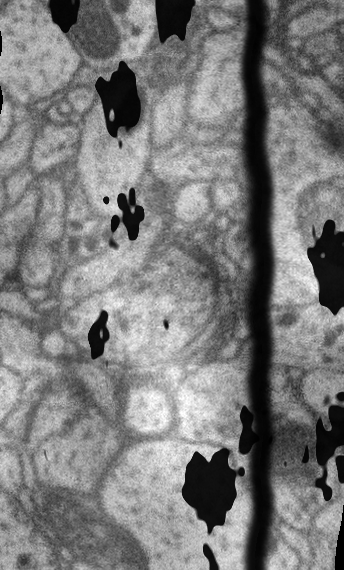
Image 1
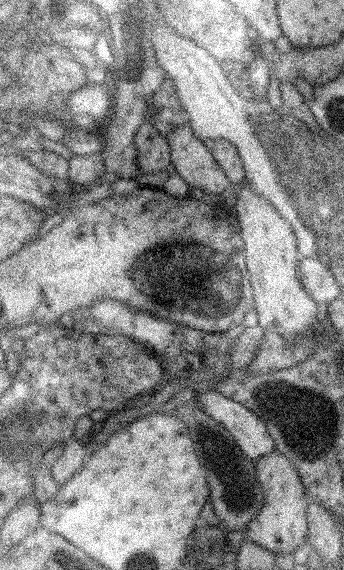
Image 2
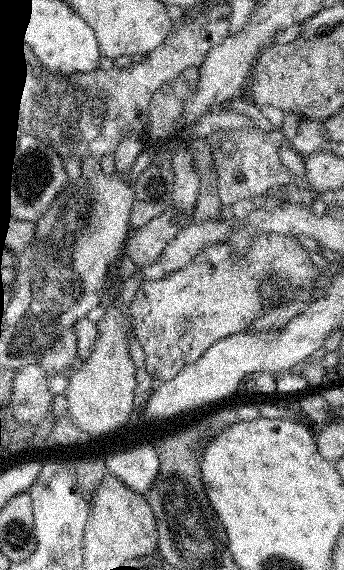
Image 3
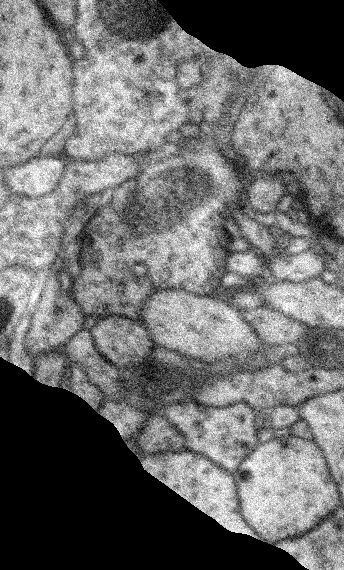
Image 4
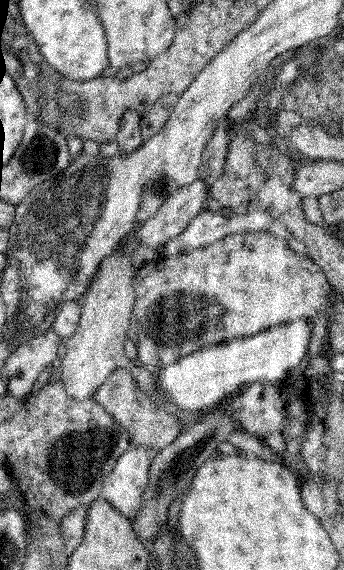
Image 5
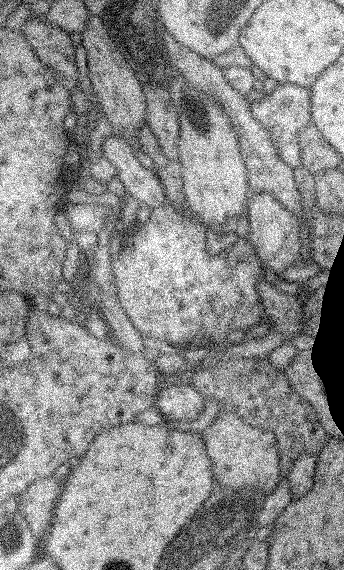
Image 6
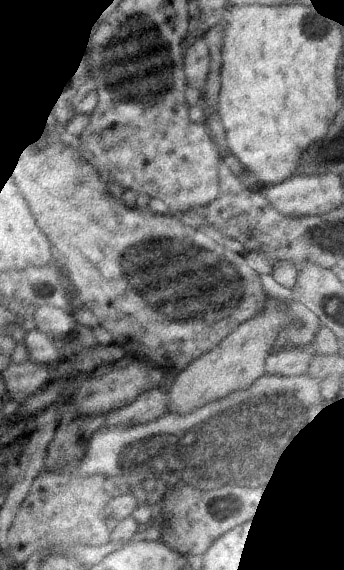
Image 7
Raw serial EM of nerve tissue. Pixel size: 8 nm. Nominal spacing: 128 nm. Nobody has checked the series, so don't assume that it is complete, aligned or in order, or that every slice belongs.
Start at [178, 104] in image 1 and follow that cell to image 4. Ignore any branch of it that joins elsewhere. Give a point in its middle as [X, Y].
[272, 326]

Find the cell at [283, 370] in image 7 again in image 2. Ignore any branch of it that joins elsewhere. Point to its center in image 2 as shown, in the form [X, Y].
[321, 285]

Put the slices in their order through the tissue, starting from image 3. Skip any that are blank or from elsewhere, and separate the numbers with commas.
3, 5, 2, 7, 4, 6, 1

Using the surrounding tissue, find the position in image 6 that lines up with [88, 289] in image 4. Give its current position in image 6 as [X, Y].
[246, 309]

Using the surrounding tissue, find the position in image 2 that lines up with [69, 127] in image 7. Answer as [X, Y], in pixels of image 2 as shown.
[2, 341]

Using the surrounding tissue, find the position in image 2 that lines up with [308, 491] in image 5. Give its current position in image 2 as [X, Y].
[67, 451]

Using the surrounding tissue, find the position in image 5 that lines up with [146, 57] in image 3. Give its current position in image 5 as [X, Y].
[158, 63]

